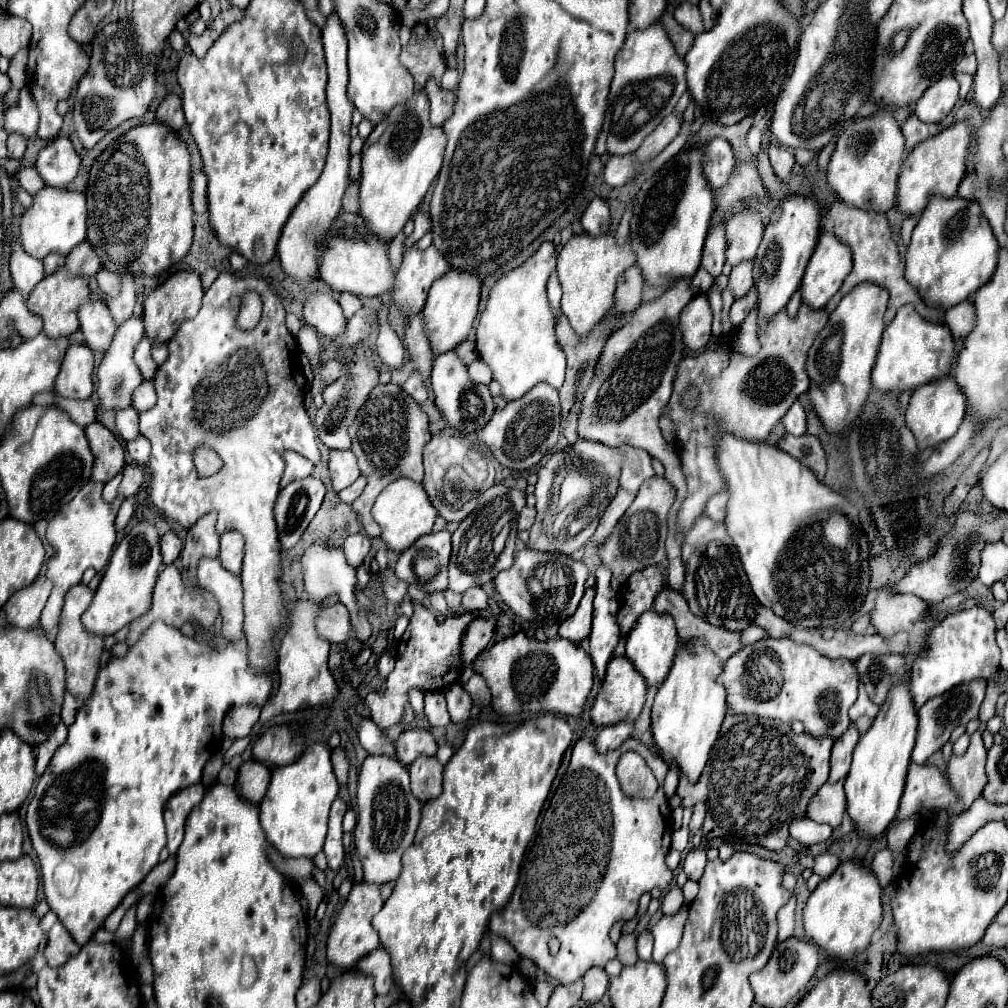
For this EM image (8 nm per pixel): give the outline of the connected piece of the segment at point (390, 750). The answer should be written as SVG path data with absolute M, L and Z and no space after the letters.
M359 718L359 722L353 722L355 734L359 744L369 752L369 754L395 754L395 746L391 744L389 738L383 738L383 732L375 726L373 720L369 718Z

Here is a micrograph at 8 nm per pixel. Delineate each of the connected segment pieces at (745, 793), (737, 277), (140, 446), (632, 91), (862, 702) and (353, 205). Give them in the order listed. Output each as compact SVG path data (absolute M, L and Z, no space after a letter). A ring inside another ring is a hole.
M749 718L733 726L727 734L723 734L717 744L711 750L709 762L701 774L701 778L691 784L685 774L679 774L679 788L677 796L681 798L683 808L693 808L697 802L703 802L703 790L709 790L707 794L707 816L705 816L705 826L703 826L703 836L705 840L721 838L733 848L743 846L743 844L757 844L763 846L771 852L781 852L787 846L789 840L789 830L785 822L785 806L791 802L793 810L787 820L795 820L805 816L809 800L817 794L817 790L827 782L829 778L829 754L831 754L833 740L831 738L813 738L803 734L795 734L789 724L783 722L773 722L771 718Z
M745 260L737 266L733 266L733 270L729 274L729 290L733 292L733 296L743 298L751 286L753 286L753 262Z
M137 436L135 440L127 442L127 452L129 452L129 456L131 456L135 462L139 462L139 464L145 464L145 462L149 460L149 450L151 450L151 446L149 446L149 442L147 442L143 436Z
M655 22L643 30L633 30L627 34L625 46L623 50L617 54L615 58L615 76L611 82L611 92L609 92L609 106L607 106L607 114L605 114L605 122L603 122L603 132L607 132L607 150L609 154L629 154L635 152L641 146L641 140L659 124L659 120L663 120L663 116L671 114L677 100L681 98L681 94L687 90L685 84L685 62L677 56L665 26L661 22ZM661 86L661 92L667 94L667 106L663 102L663 98L659 96L659 92L655 92L655 88ZM639 102L643 108L651 110L651 120L647 124L643 124L641 128L631 128L629 124L629 104Z
M859 686L859 698L857 698L857 702L851 706L849 718L851 718L851 720L859 720L861 716L875 717L878 712L879 706L877 706L877 704L871 704L869 698L867 698L867 694L865 694L865 690L863 690L863 686Z
M353 180L343 196L343 212L359 214L359 180Z

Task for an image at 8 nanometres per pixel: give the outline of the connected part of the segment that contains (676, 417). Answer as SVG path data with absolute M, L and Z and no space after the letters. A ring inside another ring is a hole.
M801 304L795 318L789 318L787 312L781 310L771 318L759 320L757 336L759 342L763 342L763 348L755 356L745 356L735 348L721 346L719 350L707 350L699 356L681 360L671 396L671 420L677 426L683 474L689 478L689 486L699 482L699 488L691 488L679 508L677 524L681 532L691 528L695 516L703 512L703 504L723 490L723 480L719 480L719 470L715 470L715 432L731 432L747 440L767 440L769 432L785 416L789 406L809 390L809 376L805 370L807 350L819 330L827 324L827 318L827 310L813 310L807 304ZM691 388L695 388L699 396L697 406L687 410L681 400Z

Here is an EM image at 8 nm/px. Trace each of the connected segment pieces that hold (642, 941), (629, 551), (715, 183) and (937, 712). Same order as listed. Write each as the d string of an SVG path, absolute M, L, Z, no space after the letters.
M643 930L637 938L637 954L639 954L639 960L651 960L651 948L653 948L653 940L651 940L651 934L647 930Z
M649 478L639 488L639 494L635 502L629 506L625 516L617 522L611 536L605 540L603 546L599 546L597 556L603 566L607 566L613 574L611 588L619 590L633 572L647 568L647 566L659 566L665 560L665 536L667 536L667 510L671 508L675 500L675 488L665 478Z
M715 138L705 150L705 176L713 188L723 188L727 184L731 170L735 168L735 154L727 140Z
M985 682L961 684L959 688L953 688L951 692L945 692L941 696L935 696L935 698L927 700L927 704L923 704L919 708L919 712L917 712L919 714L919 734L917 734L917 744L913 748L913 754L911 754L911 760L915 764L925 764L927 758L933 752L937 752L949 740L951 732L957 726L965 726L969 720L977 718L981 702L983 702L983 696L985 696L985 688L987 688Z

